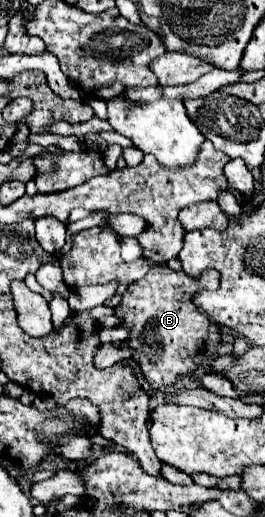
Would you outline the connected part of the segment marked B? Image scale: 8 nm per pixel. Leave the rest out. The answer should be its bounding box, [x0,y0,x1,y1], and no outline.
[114,265,220,389]

